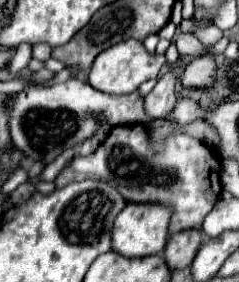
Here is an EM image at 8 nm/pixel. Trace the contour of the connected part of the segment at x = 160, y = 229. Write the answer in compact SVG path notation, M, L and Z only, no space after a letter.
M129 202L119 216L115 218L113 230L111 230L111 250L127 256L127 258L143 258L153 256L163 250L167 244L167 218L171 218L171 210L163 206L151 206L151 204L133 204Z

